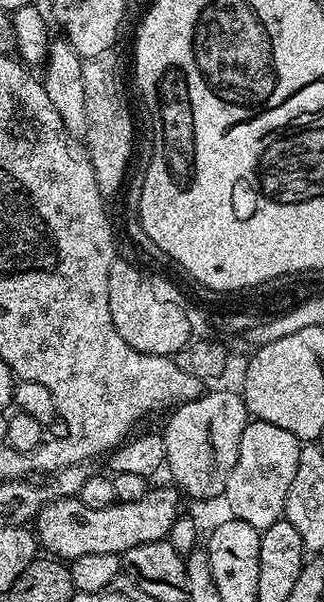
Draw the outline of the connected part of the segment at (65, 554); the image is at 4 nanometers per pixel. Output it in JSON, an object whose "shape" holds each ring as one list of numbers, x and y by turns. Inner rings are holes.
{"shape":[[156,493,142,501,126,501,95,509,86,507,78,499,57,499,41,507,34,518,34,536,49,554,60,559,71,559,82,555,102,555,103,553,123,554,130,547,142,543,162,541,177,519,176,501,168,493]]}

